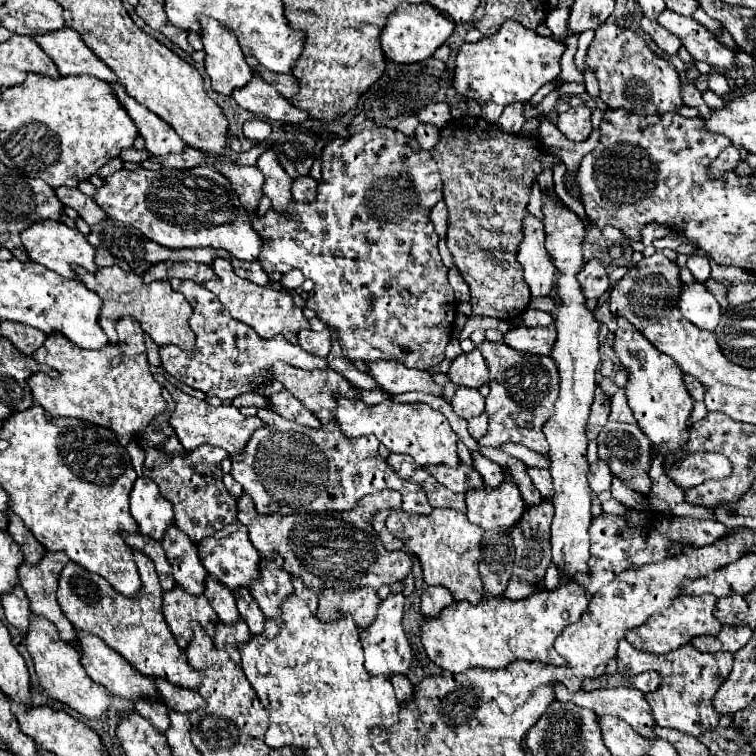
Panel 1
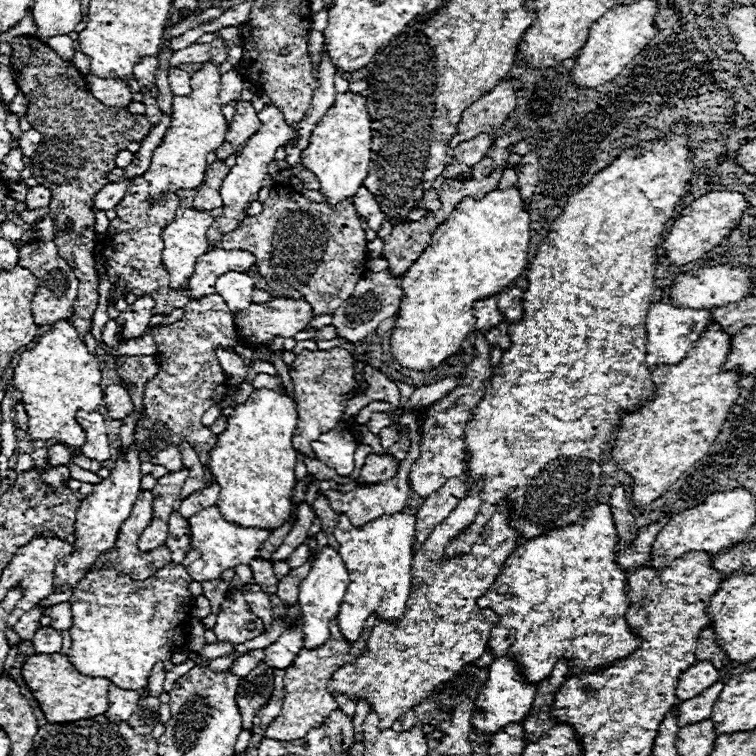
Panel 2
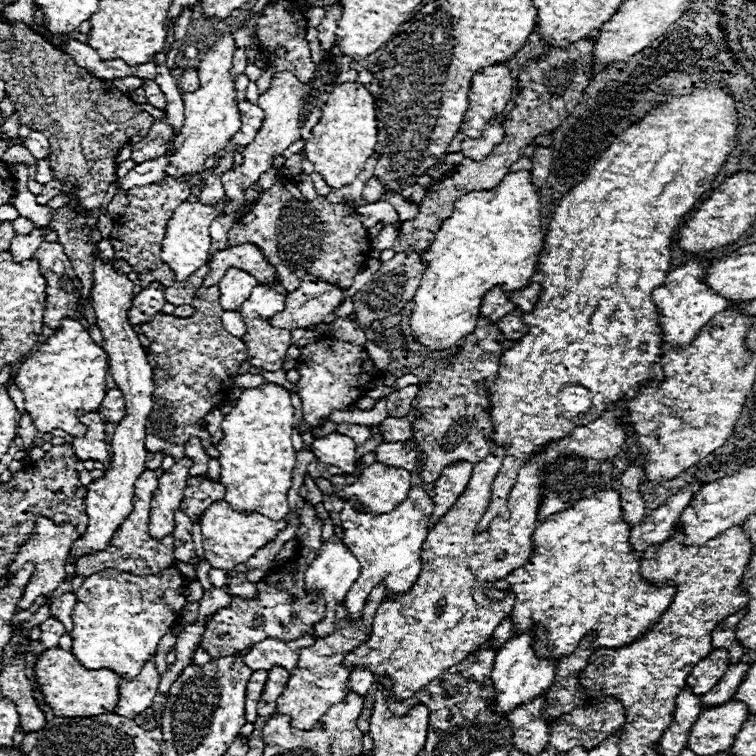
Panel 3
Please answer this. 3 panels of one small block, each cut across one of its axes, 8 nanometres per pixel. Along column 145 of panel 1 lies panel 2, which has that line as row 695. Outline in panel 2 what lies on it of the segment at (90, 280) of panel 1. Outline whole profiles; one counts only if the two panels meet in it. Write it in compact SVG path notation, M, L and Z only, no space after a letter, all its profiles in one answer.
M336 618L330 622L330 640L326 640L326 644L322 644L322 648L314 648L310 652L300 650L298 656L294 658L294 662L286 668L286 678L284 678L284 700L282 700L282 710L280 714L274 718L274 722L266 728L264 738L272 738L278 742L294 742L300 740L302 736L306 736L308 730L318 728L324 724L324 720L330 716L330 712L334 712L336 700L334 696L326 690L326 684L330 680L330 676L344 664L354 662L366 648L366 642L370 638L374 626L374 618L370 618L366 622L366 628L362 630L362 636L358 638L358 642L354 642L352 646L340 636L340 628L336 624Z

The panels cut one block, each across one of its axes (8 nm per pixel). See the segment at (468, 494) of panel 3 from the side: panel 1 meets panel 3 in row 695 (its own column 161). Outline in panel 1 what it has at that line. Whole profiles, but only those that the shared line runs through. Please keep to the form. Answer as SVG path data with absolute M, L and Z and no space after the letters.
M122 318L116 324L116 332L120 336L120 344L112 344L102 350L78 350L76 346L70 346L66 338L50 334L42 344L42 350L34 354L34 360L58 370L60 376L50 378L46 374L34 374L28 378L28 384L34 400L52 418L68 416L104 426L116 434L122 446L128 446L128 442L158 414L162 414L168 404L162 398L160 384L150 372L140 324L134 318Z

